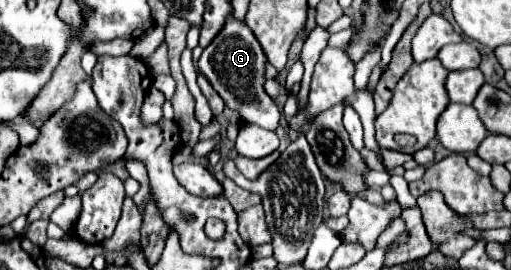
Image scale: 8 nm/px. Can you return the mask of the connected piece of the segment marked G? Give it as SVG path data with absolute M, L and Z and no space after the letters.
M235 16L229 18L221 34L203 50L203 56L199 58L199 72L205 74L205 78L211 82L211 86L221 94L225 104L231 110L237 110L245 122L253 122L265 130L277 130L279 126L279 108L277 104L267 96L263 84L263 72L265 72L265 54L261 50L261 44L249 30L245 22L235 20Z

